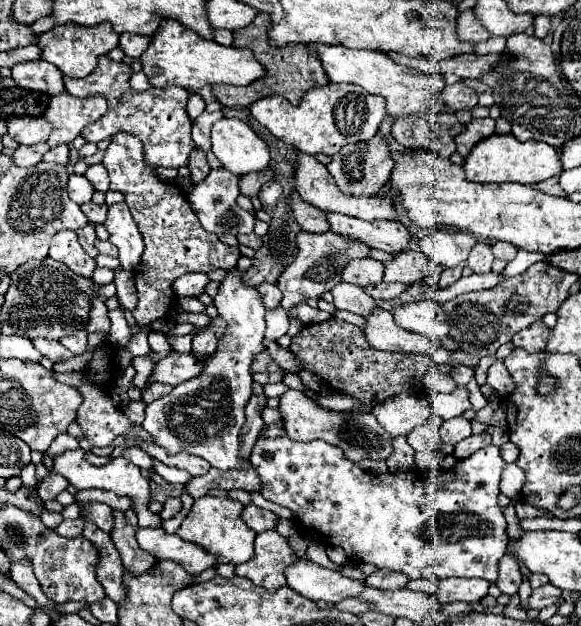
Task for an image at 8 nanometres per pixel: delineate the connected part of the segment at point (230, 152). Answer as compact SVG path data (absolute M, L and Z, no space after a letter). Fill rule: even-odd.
M239 118L217 120L211 128L211 144L223 168L237 176L261 172L271 160L269 146Z

